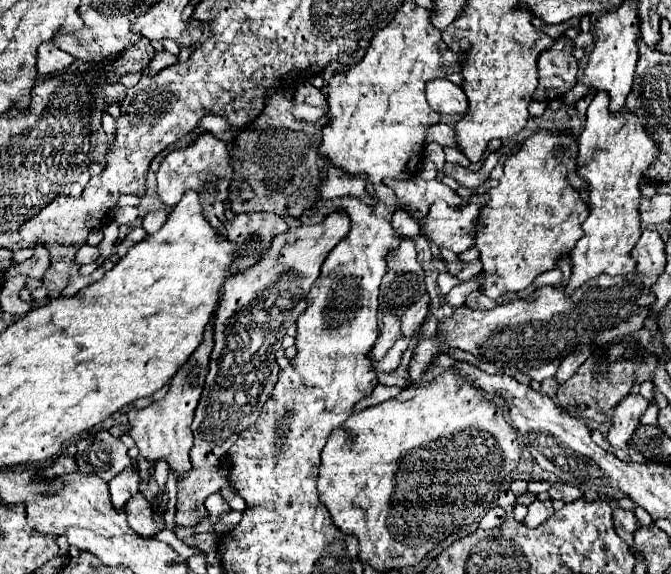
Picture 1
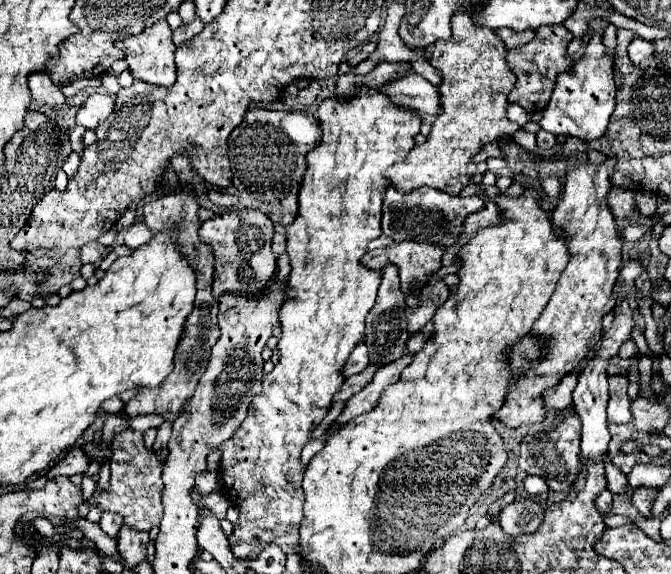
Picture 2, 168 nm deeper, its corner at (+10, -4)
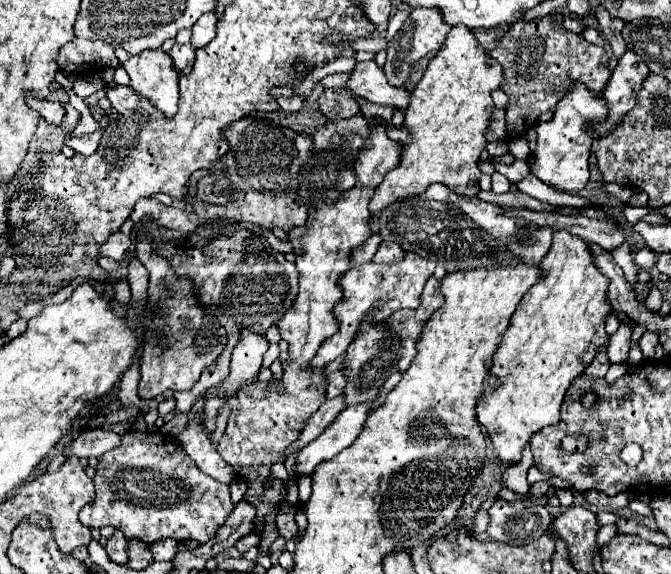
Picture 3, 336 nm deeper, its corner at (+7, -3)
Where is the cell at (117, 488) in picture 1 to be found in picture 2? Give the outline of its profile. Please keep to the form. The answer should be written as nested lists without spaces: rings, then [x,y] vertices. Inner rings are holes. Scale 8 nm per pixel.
[[[102,513],[102,519],[100,519],[100,527],[104,533],[108,533],[110,537],[116,537],[118,535],[118,529],[122,527],[122,517],[118,513]]]

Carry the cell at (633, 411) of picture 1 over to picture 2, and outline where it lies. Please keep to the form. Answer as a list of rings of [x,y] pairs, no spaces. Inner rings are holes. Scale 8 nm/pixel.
[[[616,374],[608,379],[608,385],[612,385],[610,389],[610,403],[608,403],[608,421],[622,425],[628,423],[632,419],[632,411],[630,411],[630,399],[626,395],[626,387],[629,381],[622,374]]]

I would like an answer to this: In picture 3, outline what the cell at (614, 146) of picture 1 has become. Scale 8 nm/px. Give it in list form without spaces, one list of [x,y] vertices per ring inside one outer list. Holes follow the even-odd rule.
[[[557,230],[557,232],[555,232],[555,238],[553,238],[553,246],[551,246],[549,254],[547,254],[547,256],[543,258],[543,262],[541,262],[541,270],[543,270],[541,280],[527,292],[527,296],[523,296],[523,304],[519,304],[519,308],[515,310],[515,316],[511,318],[511,326],[509,326],[507,332],[503,334],[503,340],[501,340],[501,344],[499,344],[499,350],[497,350],[495,356],[493,356],[491,374],[493,374],[495,378],[499,378],[499,382],[497,382],[497,384],[487,384],[489,378],[485,380],[485,384],[483,384],[483,396],[479,398],[479,404],[477,404],[477,408],[475,408],[475,410],[479,412],[479,416],[477,416],[479,424],[487,428],[487,436],[491,438],[491,444],[493,444],[493,458],[495,458],[499,464],[507,464],[507,466],[509,466],[509,464],[517,464],[517,462],[521,460],[523,448],[525,448],[525,444],[533,438],[535,432],[539,432],[539,430],[545,428],[545,426],[551,426],[551,424],[557,424],[557,422],[559,422],[559,410],[561,410],[561,404],[563,404],[563,400],[565,400],[565,394],[567,394],[569,384],[571,384],[577,376],[583,374],[583,370],[591,364],[593,356],[597,354],[597,350],[599,350],[603,344],[607,344],[607,340],[609,340],[609,336],[607,336],[607,332],[605,332],[605,318],[609,316],[609,310],[611,310],[611,306],[609,306],[609,302],[607,302],[607,296],[605,296],[607,286],[609,286],[609,280],[593,266],[593,254],[591,254],[587,242],[581,240],[581,238],[577,238],[577,236],[571,236],[571,234],[565,232],[565,230]]]

